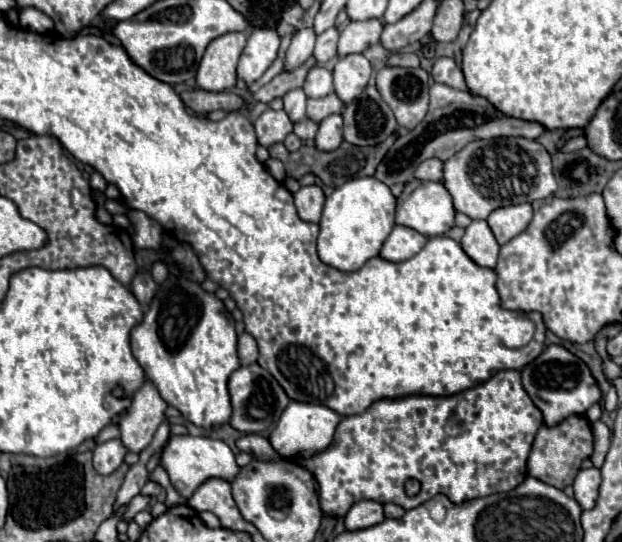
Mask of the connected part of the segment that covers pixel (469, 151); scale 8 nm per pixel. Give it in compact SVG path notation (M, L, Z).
M498 137L472 141L444 163L444 185L454 199L454 209L470 219L488 219L494 209L546 199L558 185L548 151L524 137Z

